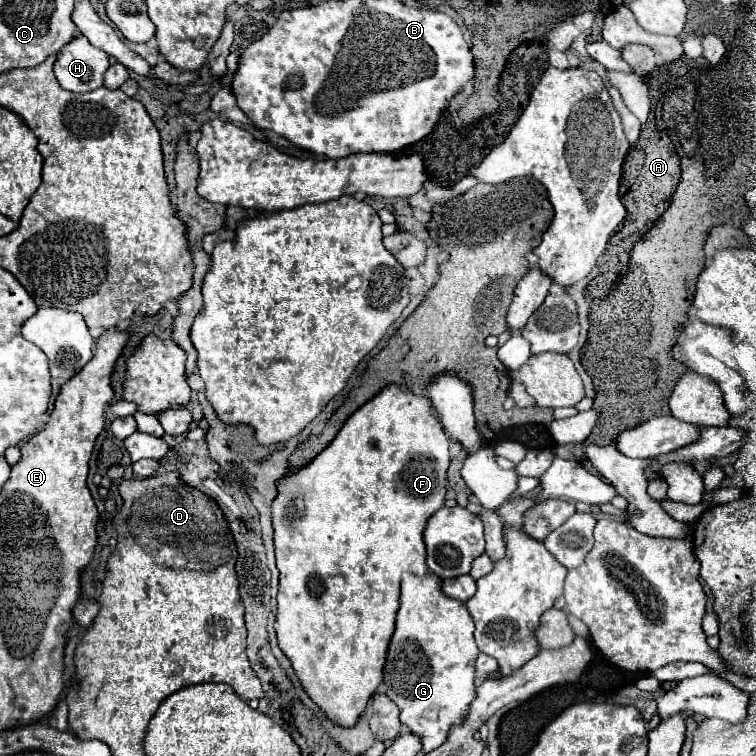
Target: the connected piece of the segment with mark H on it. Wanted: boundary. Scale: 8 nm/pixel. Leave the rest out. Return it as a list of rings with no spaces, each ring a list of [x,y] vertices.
[[[75,36],[55,60],[55,76],[63,90],[93,92],[103,86],[103,74],[109,68],[109,56],[91,46],[85,36]]]

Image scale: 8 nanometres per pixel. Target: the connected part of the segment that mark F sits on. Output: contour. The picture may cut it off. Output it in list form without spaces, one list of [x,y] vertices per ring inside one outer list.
[[[389,384],[347,418],[347,422],[343,424],[335,440],[321,454],[317,454],[309,466],[301,468],[301,472],[291,472],[281,478],[279,494],[273,500],[275,554],[277,554],[277,568],[281,572],[279,594],[277,594],[279,610],[277,610],[277,620],[275,620],[277,644],[281,652],[289,658],[295,670],[295,676],[299,678],[307,696],[337,726],[343,726],[343,728],[355,726],[367,702],[371,700],[371,696],[377,692],[377,688],[383,682],[383,666],[387,662],[387,650],[389,650],[391,636],[395,632],[395,616],[399,610],[399,594],[401,594],[399,584],[405,572],[411,572],[415,576],[425,576],[427,572],[427,564],[425,564],[427,552],[425,552],[425,542],[423,542],[423,530],[425,530],[427,520],[445,504],[447,468],[449,468],[449,442],[443,434],[443,426],[439,424],[437,418],[433,418],[429,410],[429,400],[425,396],[413,394],[407,388]]]

